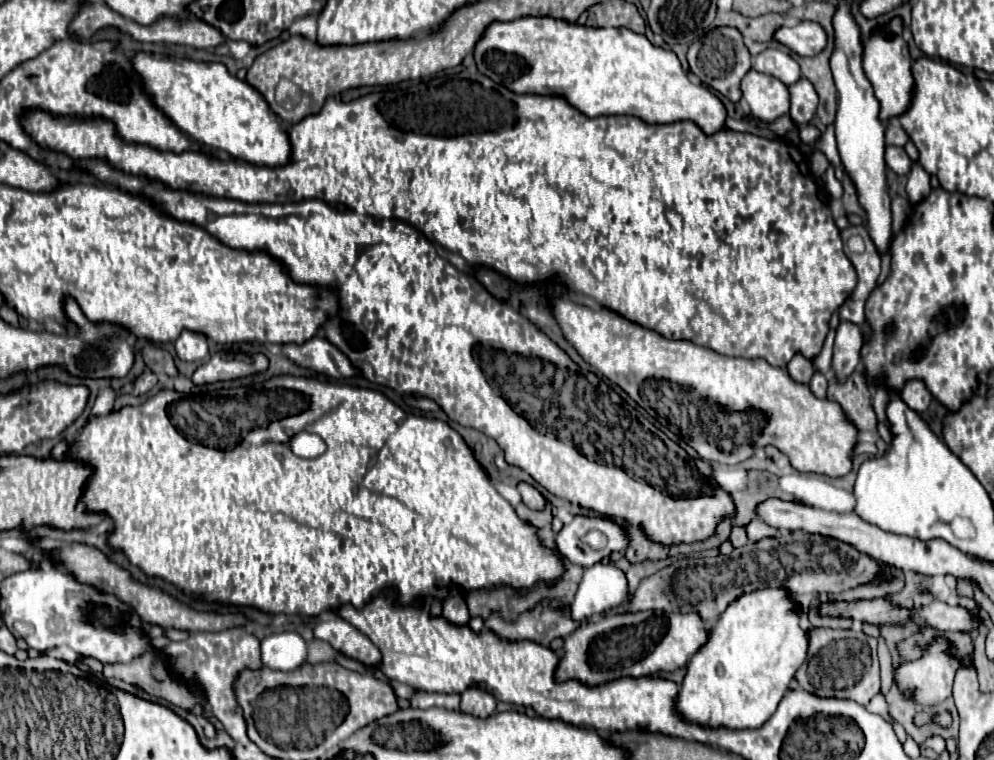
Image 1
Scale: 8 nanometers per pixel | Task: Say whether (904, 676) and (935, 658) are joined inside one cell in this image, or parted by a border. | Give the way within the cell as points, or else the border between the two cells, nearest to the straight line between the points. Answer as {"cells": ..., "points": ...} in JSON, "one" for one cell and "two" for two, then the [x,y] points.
{"cells":"one","points":[[919,672]]}

